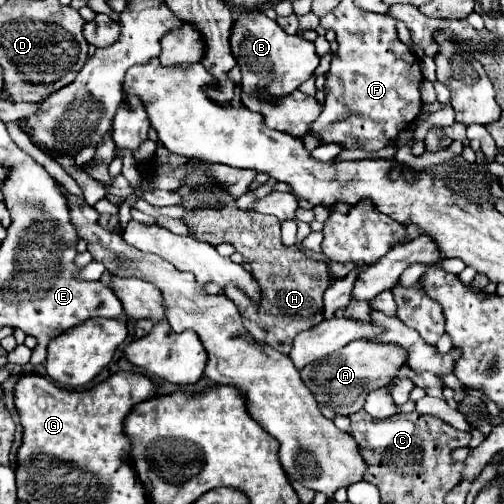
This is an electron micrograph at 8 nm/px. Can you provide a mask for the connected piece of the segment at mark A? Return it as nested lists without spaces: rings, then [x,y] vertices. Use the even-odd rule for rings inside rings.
[[[354,340],[346,344],[340,352],[328,356],[324,362],[310,364],[312,370],[304,380],[306,380],[306,386],[312,390],[318,404],[332,408],[336,414],[348,416],[362,408],[368,392],[386,386],[396,376],[396,370],[404,362],[406,362],[406,354],[396,344]]]

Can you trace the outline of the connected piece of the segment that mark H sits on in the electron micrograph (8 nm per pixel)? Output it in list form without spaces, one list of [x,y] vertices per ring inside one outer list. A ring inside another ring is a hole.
[[[228,194],[228,202],[218,206],[186,206],[188,202],[182,202],[182,206],[188,210],[188,214],[182,218],[190,232],[212,232],[206,234],[208,244],[220,244],[230,242],[236,246],[240,254],[246,254],[252,266],[252,276],[256,282],[260,282],[262,298],[260,302],[252,302],[242,290],[226,288],[224,294],[240,308],[240,314],[244,318],[244,326],[250,334],[258,336],[256,330],[266,330],[266,342],[276,348],[282,354],[288,354],[292,348],[292,340],[298,332],[308,330],[322,322],[322,294],[330,286],[328,278],[328,266],[324,262],[312,260],[304,256],[298,248],[286,248],[280,242],[280,220],[258,214],[254,210],[240,210],[236,206],[236,200]],[[224,232],[224,240],[220,240],[220,234]],[[274,276],[274,278],[272,278]]]

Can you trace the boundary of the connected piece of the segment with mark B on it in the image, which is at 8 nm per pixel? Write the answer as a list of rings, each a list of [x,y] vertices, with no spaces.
[[[248,12],[234,20],[230,46],[234,58],[238,60],[238,66],[242,68],[242,90],[248,94],[252,94],[254,90],[262,90],[276,98],[292,94],[304,80],[312,76],[320,60],[312,42],[304,40],[298,34],[286,34],[274,20],[270,20],[262,12]]]

